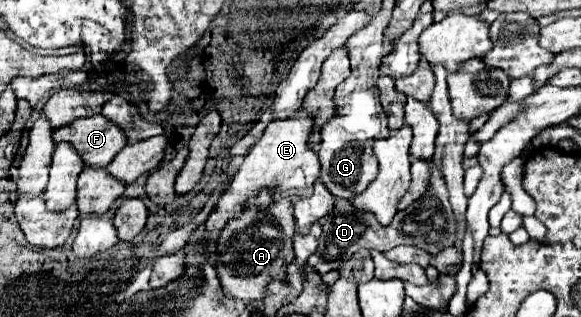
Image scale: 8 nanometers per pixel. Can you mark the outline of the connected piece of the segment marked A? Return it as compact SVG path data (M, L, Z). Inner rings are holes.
M262 189L256 197L246 201L240 217L230 219L226 227L220 233L218 247L216 247L216 261L214 267L218 271L218 279L222 283L222 291L234 299L242 301L252 301L264 297L266 285L272 279L284 279L286 277L286 267L288 263L294 261L294 251L292 251L292 235L296 233L296 221L292 215L292 201L282 197L282 201L274 201L274 195L270 189Z

